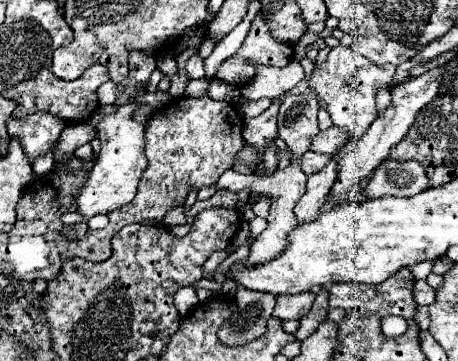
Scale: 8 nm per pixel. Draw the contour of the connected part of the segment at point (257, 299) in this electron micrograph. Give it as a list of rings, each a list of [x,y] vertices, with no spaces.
[[[238,285],[236,303],[238,311],[220,327],[218,333],[220,341],[226,345],[244,345],[264,333],[266,321],[274,309],[274,295],[250,291],[244,285]]]

